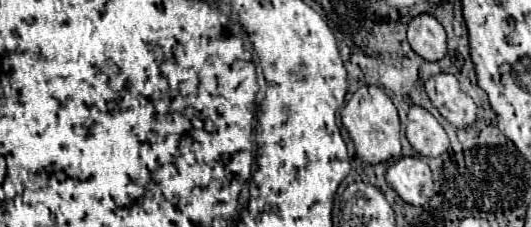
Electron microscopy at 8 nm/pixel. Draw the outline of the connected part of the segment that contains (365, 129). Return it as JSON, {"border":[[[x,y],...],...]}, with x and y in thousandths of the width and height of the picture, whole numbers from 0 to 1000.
{"border":[[[684,374],[665,427],[653,445],[653,463],[642,489],[642,542],[650,542],[650,568],[657,604],[669,630],[672,683],[699,727],[721,718],[740,674],[755,674],[755,621],[751,621],[751,507],[740,463],[740,445],[725,419],[718,383],[706,374]]]}

